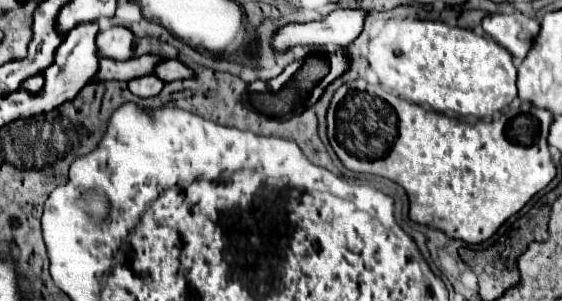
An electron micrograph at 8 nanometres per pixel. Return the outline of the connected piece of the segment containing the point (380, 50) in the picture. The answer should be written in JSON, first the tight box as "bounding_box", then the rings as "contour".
{"bounding_box":[367,21,517,118],"contour":[[[387,21],[383,31],[371,39],[367,59],[383,85],[399,93],[399,97],[435,111],[453,111],[459,116],[471,115],[477,118],[491,117],[517,97],[517,69],[511,61],[511,53],[491,39],[479,37],[469,29],[449,27],[441,21]]]}

